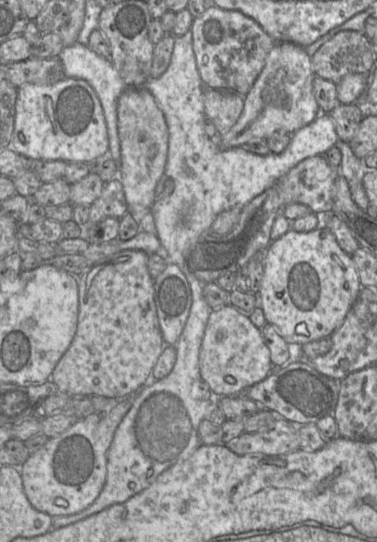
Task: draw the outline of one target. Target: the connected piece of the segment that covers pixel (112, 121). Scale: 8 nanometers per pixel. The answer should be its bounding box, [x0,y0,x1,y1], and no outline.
[56,42,128,166]

